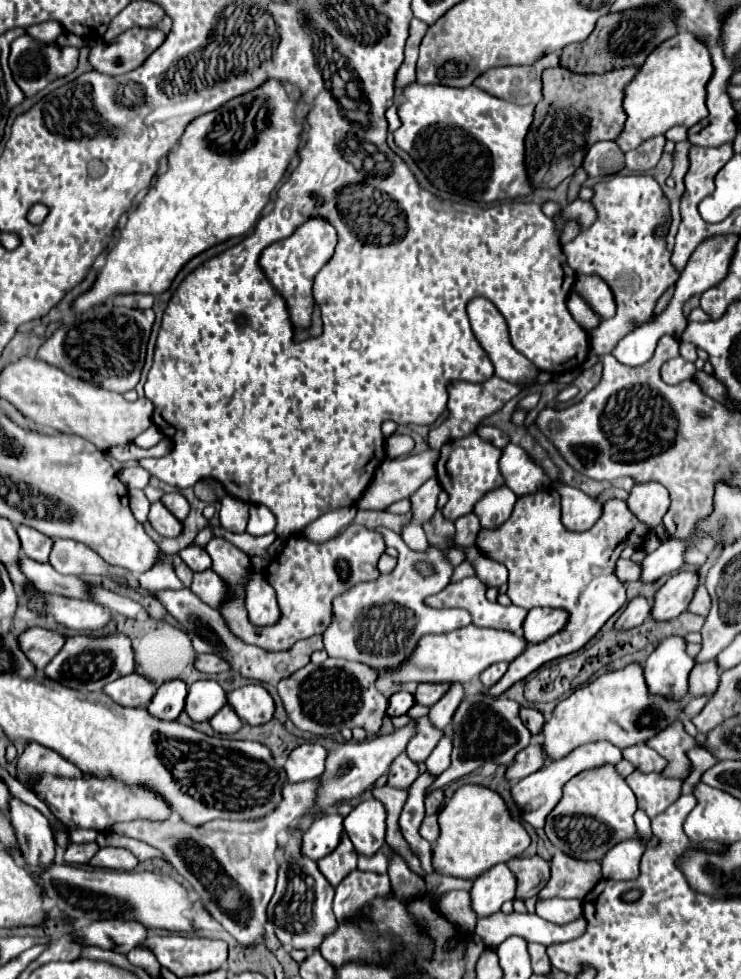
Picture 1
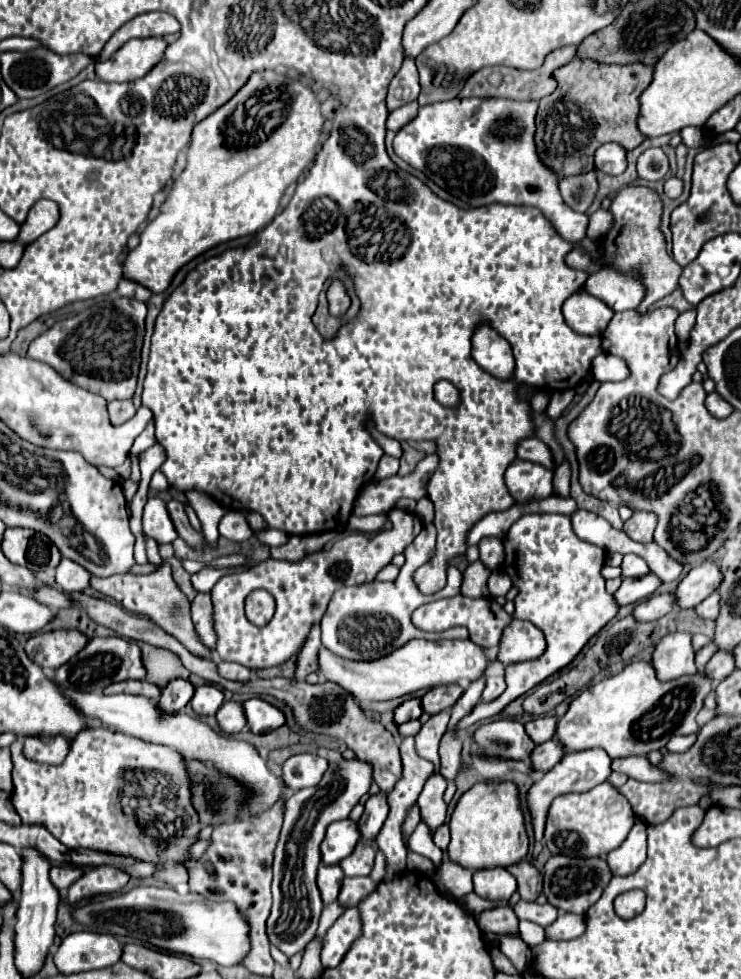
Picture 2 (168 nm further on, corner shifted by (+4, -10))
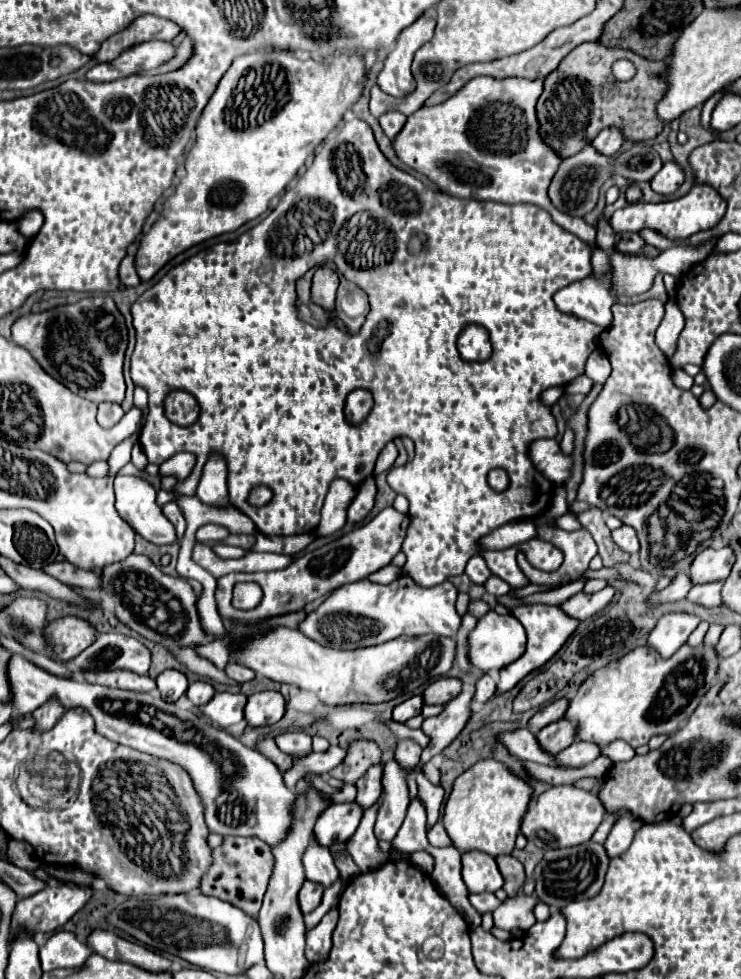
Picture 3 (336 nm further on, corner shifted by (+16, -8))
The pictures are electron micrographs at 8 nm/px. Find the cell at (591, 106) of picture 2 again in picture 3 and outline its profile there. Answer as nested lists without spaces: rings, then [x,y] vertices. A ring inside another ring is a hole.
[[[596,41],[578,45],[544,81],[544,93],[536,105],[540,135],[564,159],[576,155],[604,127],[622,127],[626,139],[630,141],[658,137],[666,125],[656,115],[656,105],[668,89],[668,79],[660,77],[662,71],[666,71],[664,61],[644,59],[628,49],[610,49]],[[618,59],[628,59],[634,63],[636,75],[630,81],[614,79],[612,63]]]

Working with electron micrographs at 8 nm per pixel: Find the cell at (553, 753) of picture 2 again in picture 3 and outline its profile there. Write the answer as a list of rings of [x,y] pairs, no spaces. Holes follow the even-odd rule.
[[[558,719],[550,725],[546,725],[540,733],[538,733],[538,741],[540,745],[544,745],[544,749],[548,749],[548,753],[556,755],[562,749],[566,749],[568,745],[574,743],[576,739],[576,723],[568,721],[568,719]]]

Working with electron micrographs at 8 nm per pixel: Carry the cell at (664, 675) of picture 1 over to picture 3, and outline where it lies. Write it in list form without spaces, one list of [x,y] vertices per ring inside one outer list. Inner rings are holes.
[[[666,613],[664,617],[660,617],[656,629],[650,633],[648,645],[658,649],[662,657],[674,655],[686,643],[688,635],[700,625],[700,621],[702,619],[692,613]]]

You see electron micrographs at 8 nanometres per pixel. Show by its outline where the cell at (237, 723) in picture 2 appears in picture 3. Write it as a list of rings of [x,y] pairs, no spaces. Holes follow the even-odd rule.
[[[216,693],[204,707],[202,713],[210,717],[218,727],[226,729],[228,725],[234,725],[244,719],[244,707],[248,697],[244,693]]]

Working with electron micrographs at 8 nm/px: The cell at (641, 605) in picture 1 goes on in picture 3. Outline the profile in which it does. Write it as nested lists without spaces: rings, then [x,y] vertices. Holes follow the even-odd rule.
[[[680,573],[672,579],[672,583],[664,589],[664,591],[654,591],[652,593],[652,601],[678,601],[684,599],[688,595],[688,591],[694,587],[692,579],[688,573]]]

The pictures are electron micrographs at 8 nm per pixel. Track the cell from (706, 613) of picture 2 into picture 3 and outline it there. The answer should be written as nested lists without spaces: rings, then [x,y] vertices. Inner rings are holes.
[[[714,581],[714,583],[704,583],[704,585],[694,585],[692,593],[688,593],[690,601],[696,601],[704,607],[716,607],[722,603],[722,585],[724,581]]]

